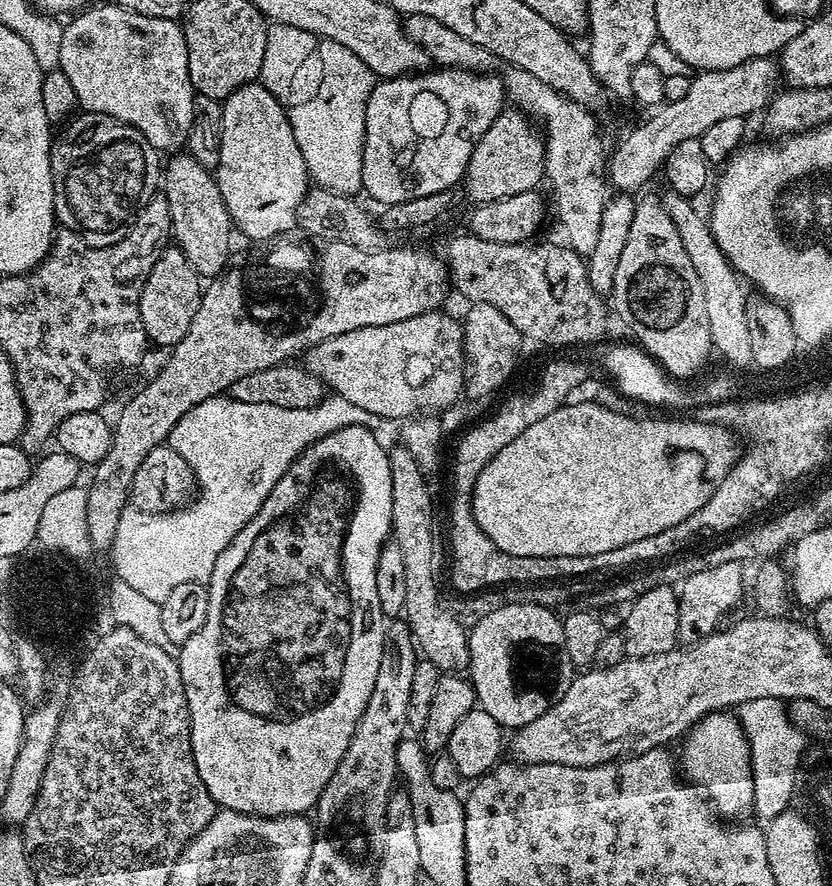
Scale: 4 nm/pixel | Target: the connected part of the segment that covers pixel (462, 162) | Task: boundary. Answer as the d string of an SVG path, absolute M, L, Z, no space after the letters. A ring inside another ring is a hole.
M443 66L435 70L437 72L425 70L419 74L389 76L372 85L372 93L366 102L360 183L363 191L368 191L380 206L410 202L410 198L426 198L426 194L434 194L447 188L455 189L464 179L470 154L478 138L482 138L482 134L490 130L494 118L498 118L506 107L504 81L499 75ZM436 92L448 96L448 104Z

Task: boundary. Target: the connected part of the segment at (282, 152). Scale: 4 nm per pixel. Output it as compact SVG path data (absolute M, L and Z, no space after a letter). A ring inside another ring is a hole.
M259 82L234 90L234 94L223 101L223 105L222 154L214 175L235 231L245 232L255 242L263 242L277 232L293 231L298 224L300 203L310 187L310 177L302 150L298 150L298 142L294 142L294 130L286 118L286 110L278 98L274 98L274 94L270 94L270 90L266 90L266 86Z

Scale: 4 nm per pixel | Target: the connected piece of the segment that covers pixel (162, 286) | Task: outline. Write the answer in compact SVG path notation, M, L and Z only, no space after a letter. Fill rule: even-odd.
M165 248L147 276L142 298L139 299L139 313L149 341L153 345L166 346L165 348L175 347L190 330L190 323L194 320L194 311L198 308L202 292L201 277L190 266L180 248Z

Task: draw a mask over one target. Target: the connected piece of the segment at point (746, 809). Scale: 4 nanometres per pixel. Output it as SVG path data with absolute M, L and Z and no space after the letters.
M724 710L711 712L688 729L683 744L684 753L678 756L679 767L683 775L703 791L713 809L732 822L751 817L754 804L751 750L739 717Z

